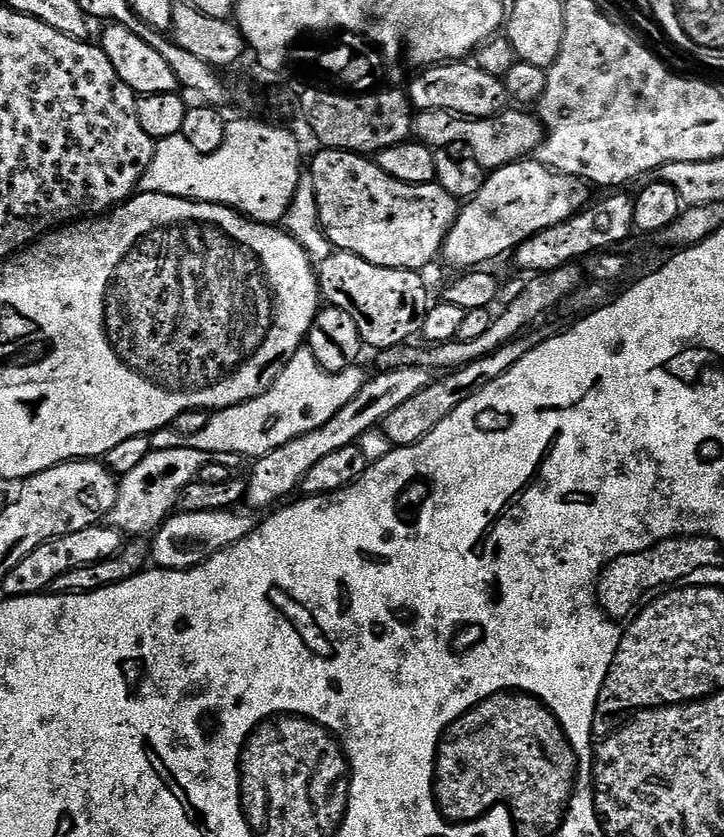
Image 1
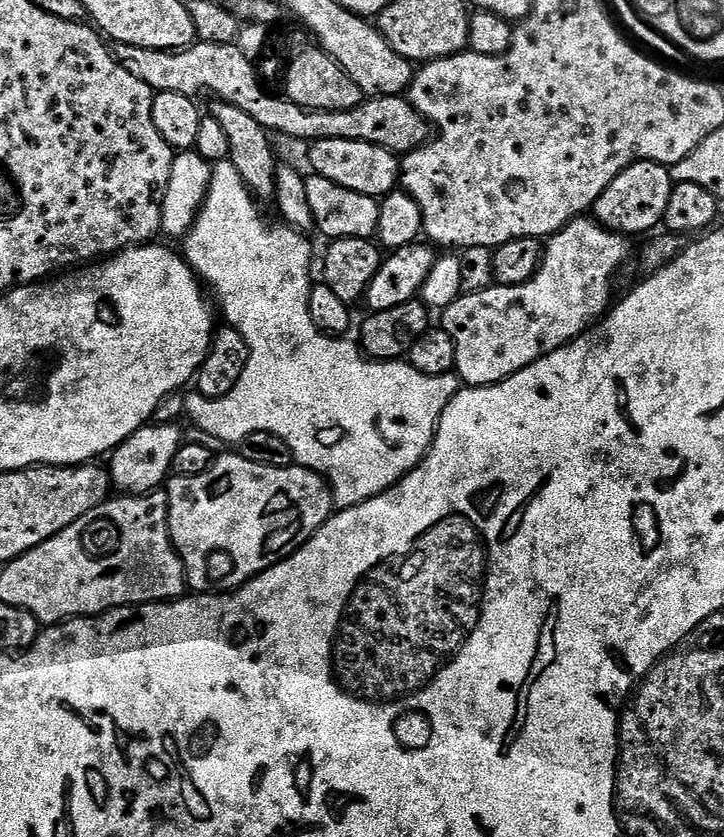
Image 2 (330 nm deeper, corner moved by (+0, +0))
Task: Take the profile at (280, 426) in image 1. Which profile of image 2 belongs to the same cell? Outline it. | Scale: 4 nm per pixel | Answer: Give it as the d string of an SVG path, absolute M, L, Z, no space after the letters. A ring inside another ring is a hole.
M231 159L226 160L218 160L215 161L213 170L212 170L212 184L208 187L208 197L204 200L204 207L200 210L200 215L196 217L196 225L194 225L191 230L189 230L187 236L183 237L182 244L184 244L184 248L182 247L182 255L185 260L187 260L188 265L192 267L193 272L196 273L197 276L200 277L201 281L209 289L216 288L216 296L215 299L218 301L219 311L222 313L224 311L224 316L229 325L231 327L236 328L242 334L242 338L248 343L248 349L250 350L250 358L246 362L246 370L242 370L242 378L238 378L238 386L234 386L234 390L230 390L230 394L226 394L222 398L218 398L217 400L211 400L210 398L206 398L205 396L200 395L199 392L192 390L185 395L185 406L184 411L186 413L187 418L193 420L196 423L195 427L199 429L199 431L205 432L206 434L210 434L211 436L216 436L222 441L225 445L232 444L232 446L239 445L240 440L242 438L246 438L246 434L254 434L255 432L269 432L270 434L278 434L278 438L282 438L282 442L286 442L286 446L290 446L290 450L292 451L292 459L295 461L297 465L301 468L309 468L311 472L317 472L320 476L324 477L325 480L328 481L332 495L334 497L335 503L339 505L340 508L353 508L356 504L361 504L362 502L366 502L370 498L374 498L375 496L381 496L382 493L387 488L392 488L400 481L407 472L409 472L412 468L417 468L420 465L420 461L423 460L425 454L428 452L429 448L432 447L432 437L436 434L436 425L440 423L440 415L444 412L444 407L452 401L452 397L456 395L457 392L460 391L462 387L462 381L459 376L455 374L449 374L447 376L427 376L426 374L422 374L418 370L414 370L411 364L407 362L397 362L395 360L386 360L379 361L369 358L355 343L351 344L351 339L348 338L333 338L328 336L324 332L320 332L318 330L318 326L314 326L314 318L310 318L310 294L312 293L312 289L314 287L314 280L311 280L312 272L308 267L312 264L312 244L308 241L308 238L305 238L301 233L297 232L295 228L289 228L287 224L283 222L275 222L276 224L271 224L270 221L267 220L266 217L260 213L261 205L257 203L254 199L252 191L246 187L242 180L242 174L238 174L238 170L232 164Z

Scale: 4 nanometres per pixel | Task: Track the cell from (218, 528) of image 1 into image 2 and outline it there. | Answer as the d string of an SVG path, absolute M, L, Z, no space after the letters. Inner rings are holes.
M238 454L224 455L217 455L202 474L194 478L172 476L166 484L170 538L184 564L188 588L200 594L228 594L243 588L249 580L294 555L334 515L331 487L317 472L299 466L258 466Z

